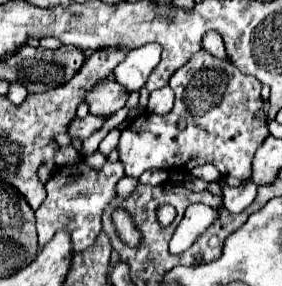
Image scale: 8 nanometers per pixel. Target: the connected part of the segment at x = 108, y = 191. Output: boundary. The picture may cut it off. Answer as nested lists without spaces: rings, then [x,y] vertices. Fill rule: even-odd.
[[[84,161],[58,169],[56,175],[46,183],[46,199],[36,209],[38,245],[44,247],[58,231],[66,231],[72,239],[72,253],[82,253],[94,245],[102,231],[102,213],[108,203],[116,197],[114,185],[124,177],[122,163],[106,163],[100,173],[92,171]]]

